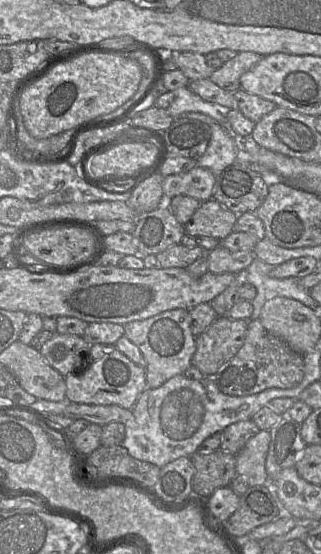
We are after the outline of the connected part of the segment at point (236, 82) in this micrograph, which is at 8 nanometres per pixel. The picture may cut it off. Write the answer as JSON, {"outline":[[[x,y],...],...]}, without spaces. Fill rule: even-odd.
{"outline":[[[252,51],[239,52],[235,57],[214,70],[209,79],[222,89],[235,92],[240,89],[241,76],[257,64],[262,57],[262,55]]]}

